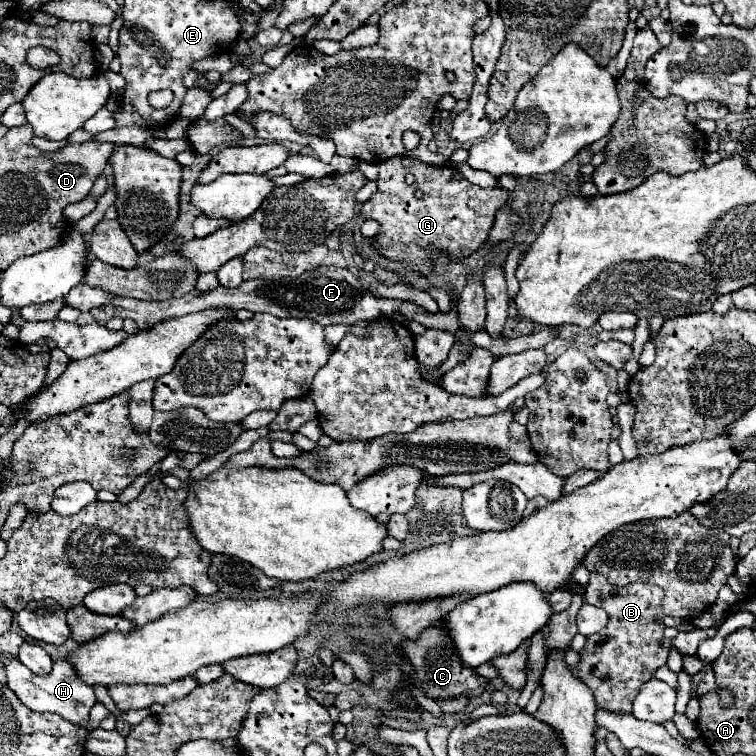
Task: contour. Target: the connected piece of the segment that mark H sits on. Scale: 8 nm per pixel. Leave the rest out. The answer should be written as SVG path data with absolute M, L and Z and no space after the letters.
M65 657L53 661L53 667L47 675L31 673L31 669L21 665L17 659L5 665L5 673L7 673L9 689L33 711L41 711L41 713L51 711L69 721L85 721L85 717L89 717L89 709L97 703L93 689L85 685L85 681L77 675L73 663Z

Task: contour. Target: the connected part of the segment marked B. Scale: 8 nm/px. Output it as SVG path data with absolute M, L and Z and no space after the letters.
M591 573L585 587L585 601L607 611L607 627L591 637L581 651L577 677L593 691L597 707L613 709L615 713L631 713L631 703L643 683L647 683L657 667L667 663L671 641L663 637L661 589L657 585L611 585L603 573Z

